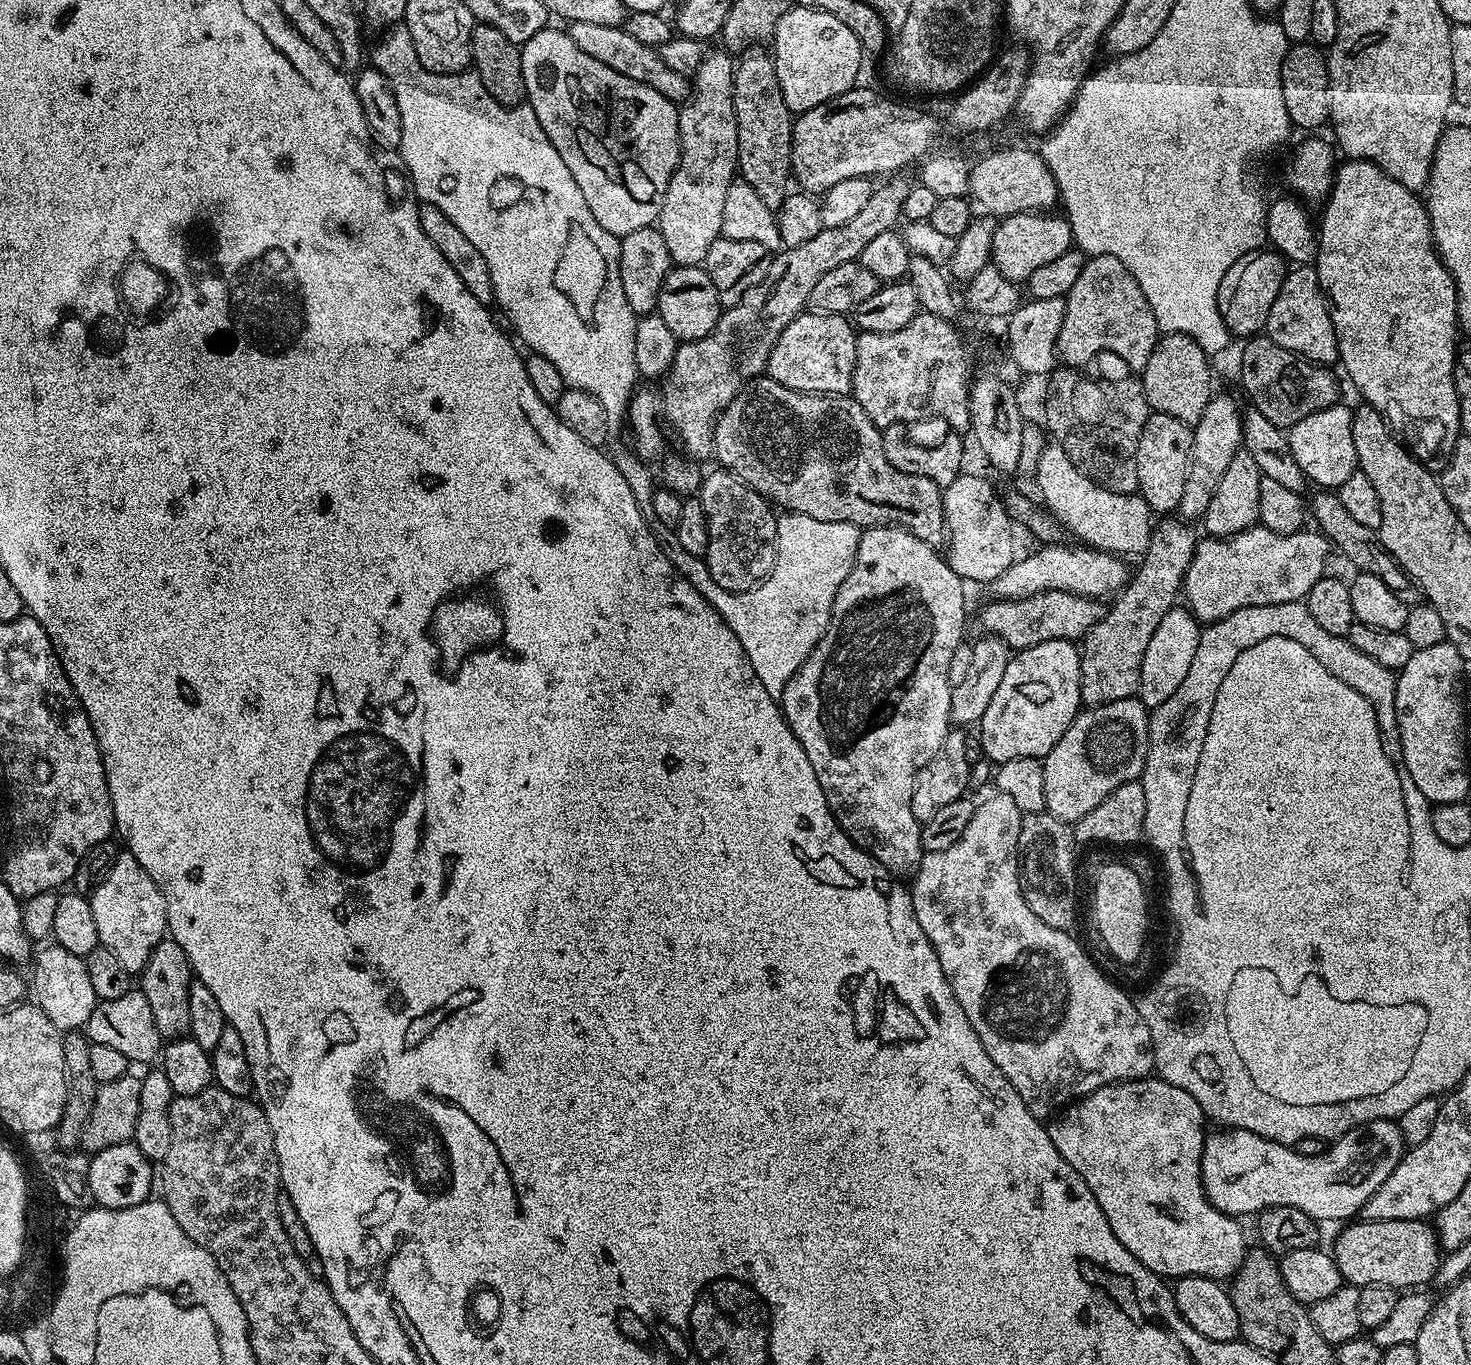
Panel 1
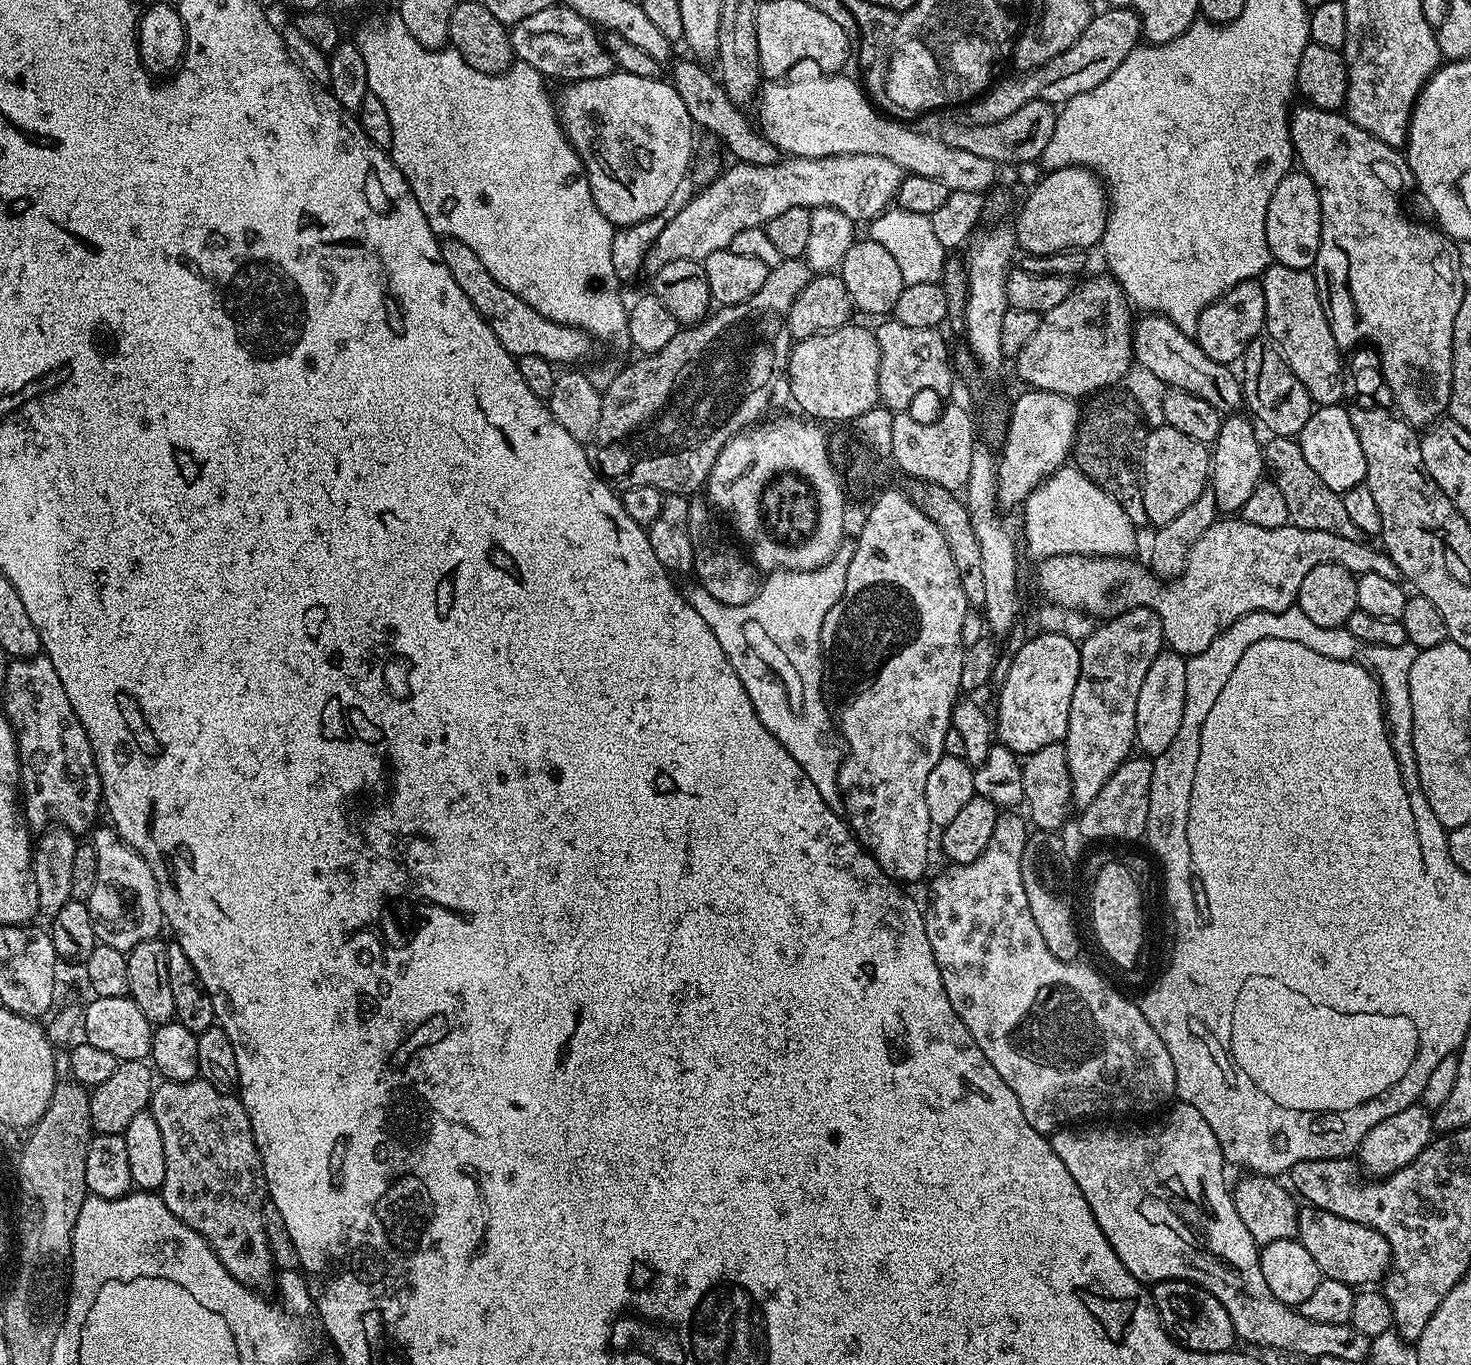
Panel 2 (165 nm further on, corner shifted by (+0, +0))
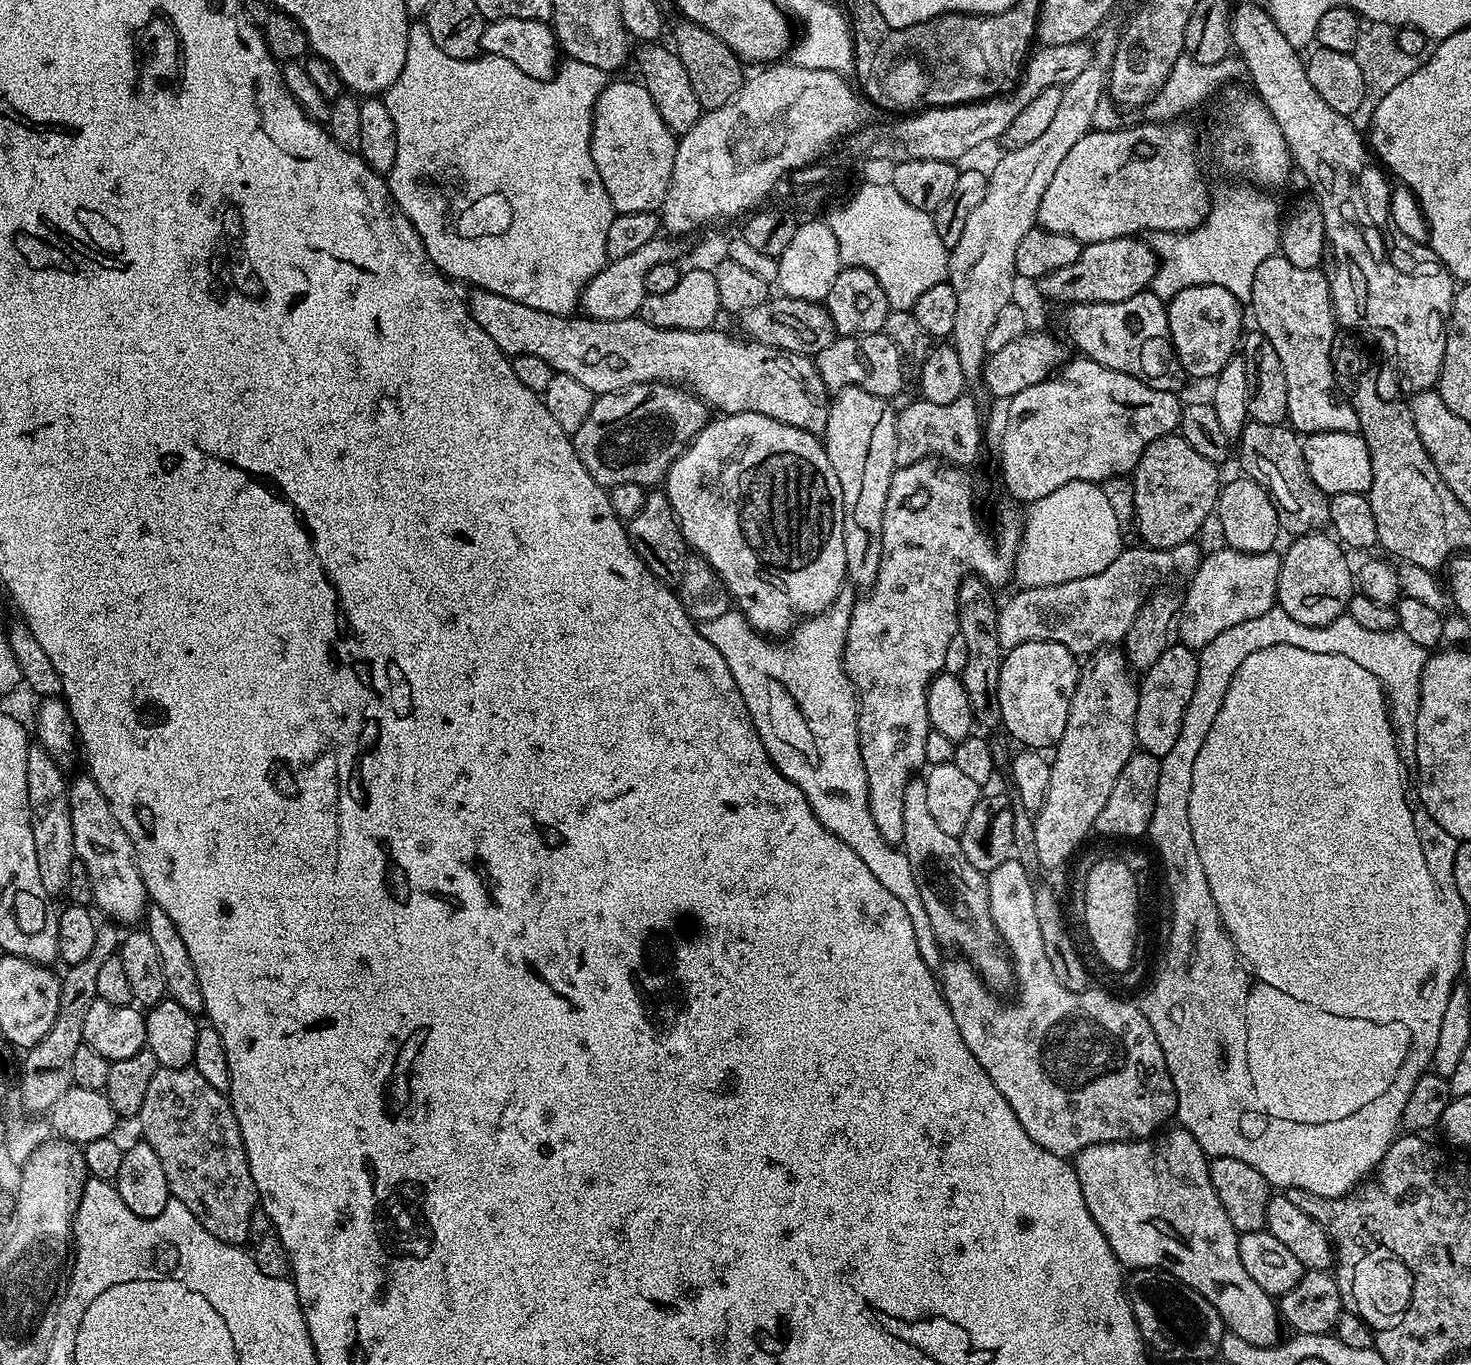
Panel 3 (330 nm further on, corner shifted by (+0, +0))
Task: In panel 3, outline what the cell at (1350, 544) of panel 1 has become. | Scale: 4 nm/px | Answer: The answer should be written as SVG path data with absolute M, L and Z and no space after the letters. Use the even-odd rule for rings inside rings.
M1252 420L1244 425L1238 437L1240 443L1240 464L1244 467L1243 475L1249 480L1257 480L1266 485L1272 493L1272 500L1278 510L1278 522L1289 537L1305 536L1311 532L1324 532L1329 527L1330 506L1328 505L1328 493L1318 487L1310 478L1304 461L1304 445L1301 437L1291 427L1284 424L1267 424Z

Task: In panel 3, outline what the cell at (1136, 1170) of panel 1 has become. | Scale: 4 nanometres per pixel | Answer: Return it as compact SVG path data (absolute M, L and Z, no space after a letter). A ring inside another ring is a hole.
M1179 1126L1173 1128L1173 1132L1164 1130L1143 1140L1119 1140L1118 1142L1095 1144L1089 1148L1083 1148L1074 1157L1074 1167L1078 1174L1078 1182L1082 1186L1082 1198L1086 1198L1086 1210L1090 1210L1094 1222L1098 1222L1098 1230L1102 1230L1102 1234L1106 1234L1106 1242L1110 1242L1110 1250L1114 1250L1114 1254L1119 1258L1121 1265L1132 1270L1157 1268L1163 1272L1168 1272L1186 1286L1198 1290L1198 1294L1202 1294L1202 1298L1206 1298L1206 1302L1210 1302L1210 1306L1214 1306L1214 1310L1218 1310L1218 1314L1224 1319L1225 1329L1231 1335L1243 1338L1245 1342L1250 1342L1254 1346L1279 1344L1282 1339L1282 1333L1280 1333L1282 1321L1277 1301L1270 1294L1266 1294L1266 1290L1262 1290L1262 1286L1258 1286L1258 1282L1254 1282L1254 1278L1250 1278L1250 1274L1246 1274L1246 1266L1242 1266L1242 1258L1238 1254L1240 1237L1230 1222L1230 1218L1226 1218L1226 1210L1222 1210L1222 1202L1218 1202L1218 1194L1214 1194L1214 1186L1210 1182L1210 1170L1208 1169L1209 1157L1204 1155L1202 1146L1198 1146L1196 1139L1187 1130Z

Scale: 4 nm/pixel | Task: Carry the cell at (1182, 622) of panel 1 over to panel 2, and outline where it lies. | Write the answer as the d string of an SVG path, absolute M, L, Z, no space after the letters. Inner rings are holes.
M1162 650L1154 658L1154 662L1150 662L1146 678L1142 678L1142 690L1138 690L1136 703L1135 747L1145 757L1155 758L1162 754L1178 734L1178 725L1182 723L1182 710L1186 706L1187 665L1187 659L1179 653Z

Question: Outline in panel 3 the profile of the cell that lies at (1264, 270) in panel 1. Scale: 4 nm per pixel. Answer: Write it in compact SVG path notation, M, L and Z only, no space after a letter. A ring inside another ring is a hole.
M1199 284L1184 288L1177 296L1173 296L1171 300L1167 301L1166 307L1168 309L1168 335L1172 347L1176 350L1176 359L1179 360L1181 369L1187 375L1189 372L1192 376L1209 376L1209 378L1219 376L1223 368L1229 367L1231 360L1228 359L1235 352L1237 355L1242 344L1242 333L1245 331L1244 312L1240 309L1243 308L1242 302L1238 298L1234 298L1234 294L1230 294L1230 290L1226 290L1222 286Z

